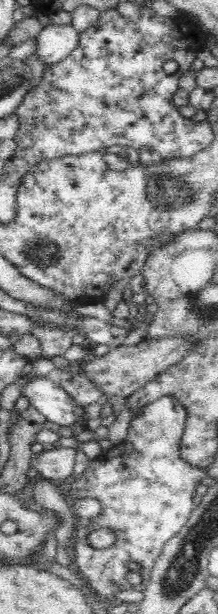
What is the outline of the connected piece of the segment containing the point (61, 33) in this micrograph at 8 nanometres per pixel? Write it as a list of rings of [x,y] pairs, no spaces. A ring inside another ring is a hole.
[[[50,23],[39,29],[36,39],[36,58],[42,60],[45,67],[64,60],[78,46],[80,32],[70,23],[57,25]]]

